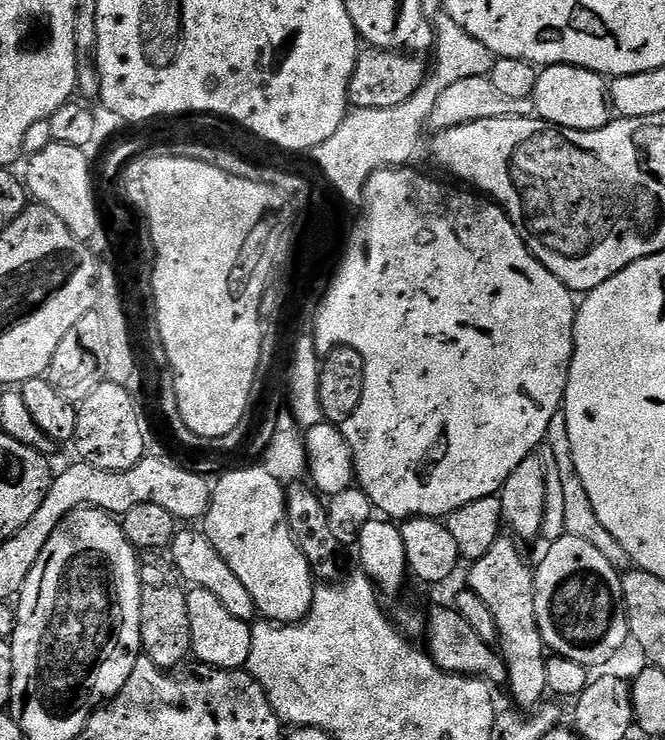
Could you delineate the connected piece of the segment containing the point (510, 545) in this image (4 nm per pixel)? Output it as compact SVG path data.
M512 538L496 540L482 558L471 561L469 568L472 569L468 572L466 584L474 594L478 594L478 598L482 598L482 602L486 602L490 614L494 614L498 656L507 672L506 688L516 703L513 705L520 710L532 710L549 695L546 686L548 656L538 630L538 614L534 614L536 574L519 546Z

